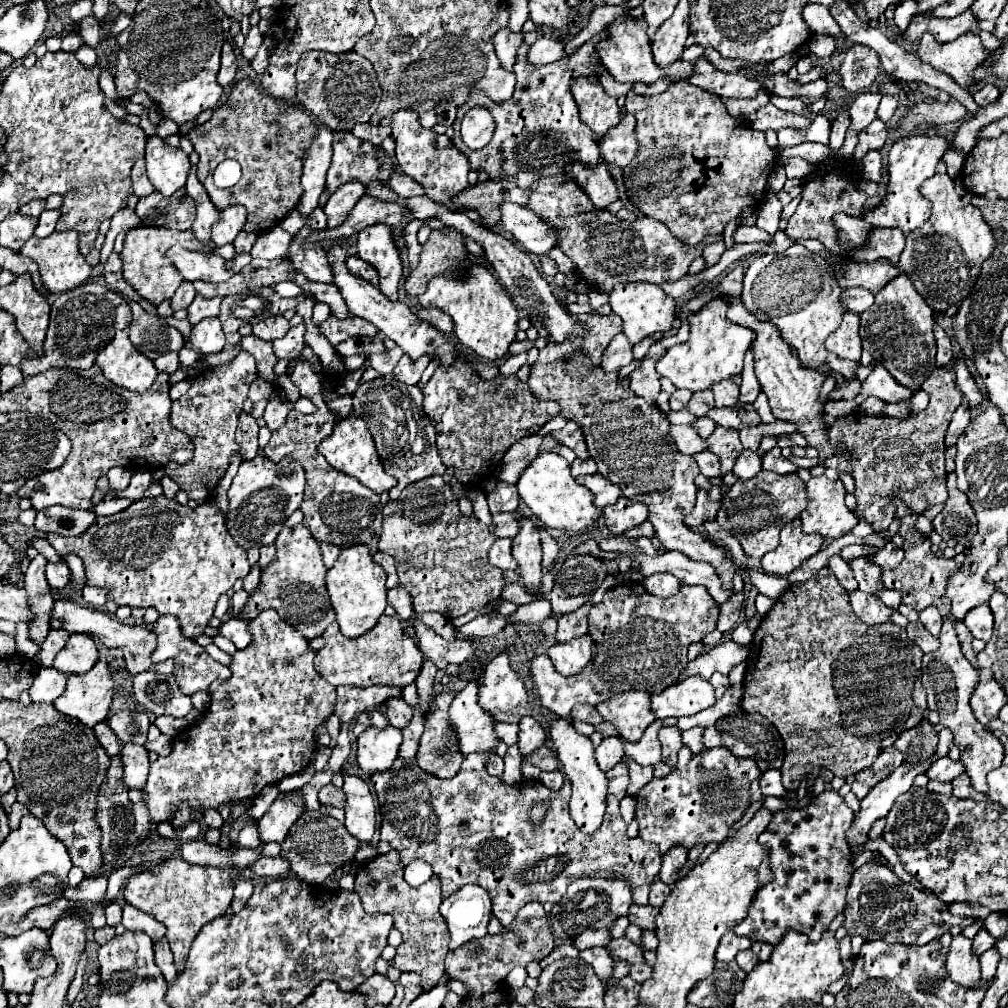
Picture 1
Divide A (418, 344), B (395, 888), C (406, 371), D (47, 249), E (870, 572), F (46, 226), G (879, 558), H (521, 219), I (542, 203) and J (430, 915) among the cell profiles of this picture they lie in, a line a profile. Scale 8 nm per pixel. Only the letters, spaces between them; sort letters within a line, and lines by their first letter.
A
B J
C
D
E
F
G
H
I

